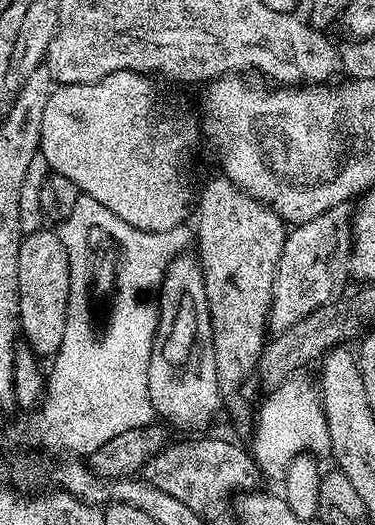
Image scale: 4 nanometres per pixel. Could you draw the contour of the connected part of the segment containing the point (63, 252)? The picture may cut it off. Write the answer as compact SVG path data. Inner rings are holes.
M55 230L27 232L20 240L18 253L18 285L20 286L19 326L40 347L56 349L67 323L68 298L73 279L72 264L67 249Z

